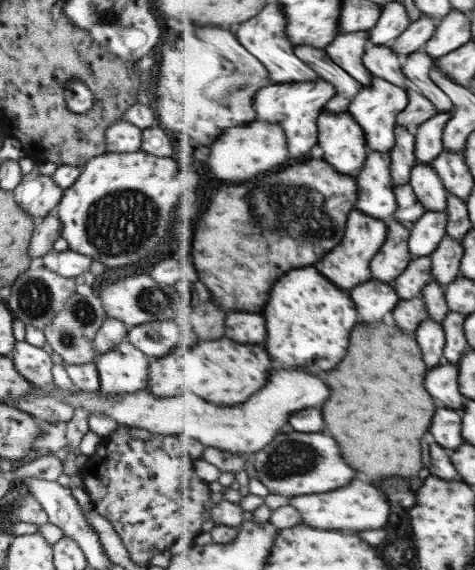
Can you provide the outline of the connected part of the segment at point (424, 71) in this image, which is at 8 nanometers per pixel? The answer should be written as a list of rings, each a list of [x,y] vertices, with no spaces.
[[[421,49],[414,54],[407,55],[403,61],[404,74],[418,91],[434,104],[438,113],[450,113],[454,108],[453,101],[434,83],[431,77],[435,59],[425,49]]]

